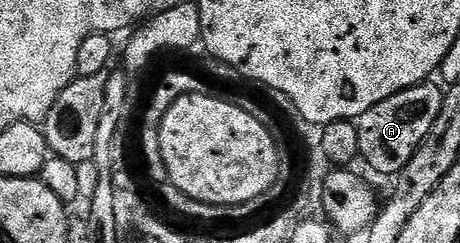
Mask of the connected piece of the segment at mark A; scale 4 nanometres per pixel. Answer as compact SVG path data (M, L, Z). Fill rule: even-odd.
M427 80L418 86L401 90L396 96L388 96L388 100L376 104L376 108L368 108L368 112L356 120L361 161L366 161L376 173L397 176L431 132L441 112L444 95L443 87L435 82Z

